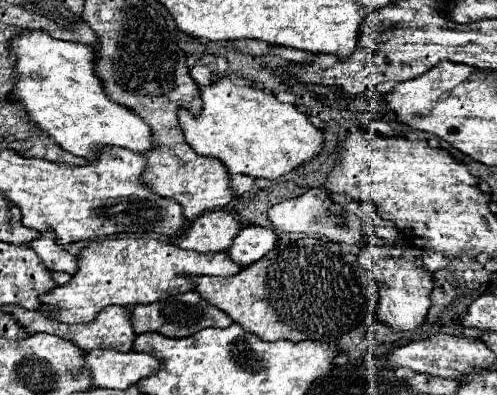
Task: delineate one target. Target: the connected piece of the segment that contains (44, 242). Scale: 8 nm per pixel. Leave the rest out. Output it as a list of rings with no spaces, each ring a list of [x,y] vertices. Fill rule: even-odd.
[[[52,230],[40,232],[40,236],[30,242],[30,248],[40,256],[48,270],[62,270],[68,274],[76,272],[76,258],[62,248]]]

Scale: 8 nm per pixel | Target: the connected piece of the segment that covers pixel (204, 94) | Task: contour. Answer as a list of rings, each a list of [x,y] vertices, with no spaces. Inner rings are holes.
[[[228,76],[218,78],[208,86],[200,86],[198,90],[200,90],[200,100],[202,100],[202,110],[196,116],[190,110],[180,108],[178,110],[180,128],[184,132],[186,142],[192,146],[196,154],[224,162],[224,166],[228,168],[228,174],[246,174],[252,178],[274,180],[298,168],[300,164],[308,162],[322,148],[322,132],[308,120],[308,116],[302,114],[294,104],[278,102],[274,94],[266,94],[264,90],[258,90],[250,84],[238,86]]]

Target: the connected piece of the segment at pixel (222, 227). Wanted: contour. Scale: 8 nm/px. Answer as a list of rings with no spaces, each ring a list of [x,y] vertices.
[[[212,210],[196,218],[190,228],[172,238],[172,244],[196,252],[222,252],[232,244],[232,234],[236,234],[240,226],[242,224],[238,224],[230,212]]]

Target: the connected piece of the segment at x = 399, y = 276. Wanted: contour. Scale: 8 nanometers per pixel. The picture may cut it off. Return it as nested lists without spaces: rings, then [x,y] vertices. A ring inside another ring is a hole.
[[[364,242],[358,250],[358,264],[364,266],[370,274],[370,278],[376,280],[378,292],[380,292],[380,306],[378,306],[378,318],[388,324],[394,330],[412,330],[418,324],[424,322],[426,312],[430,308],[430,290],[432,290],[432,276],[424,262],[414,256],[412,252],[418,252],[412,246],[400,246],[400,244],[388,244],[388,246],[370,246]],[[392,252],[400,252],[398,256],[392,256]]]

